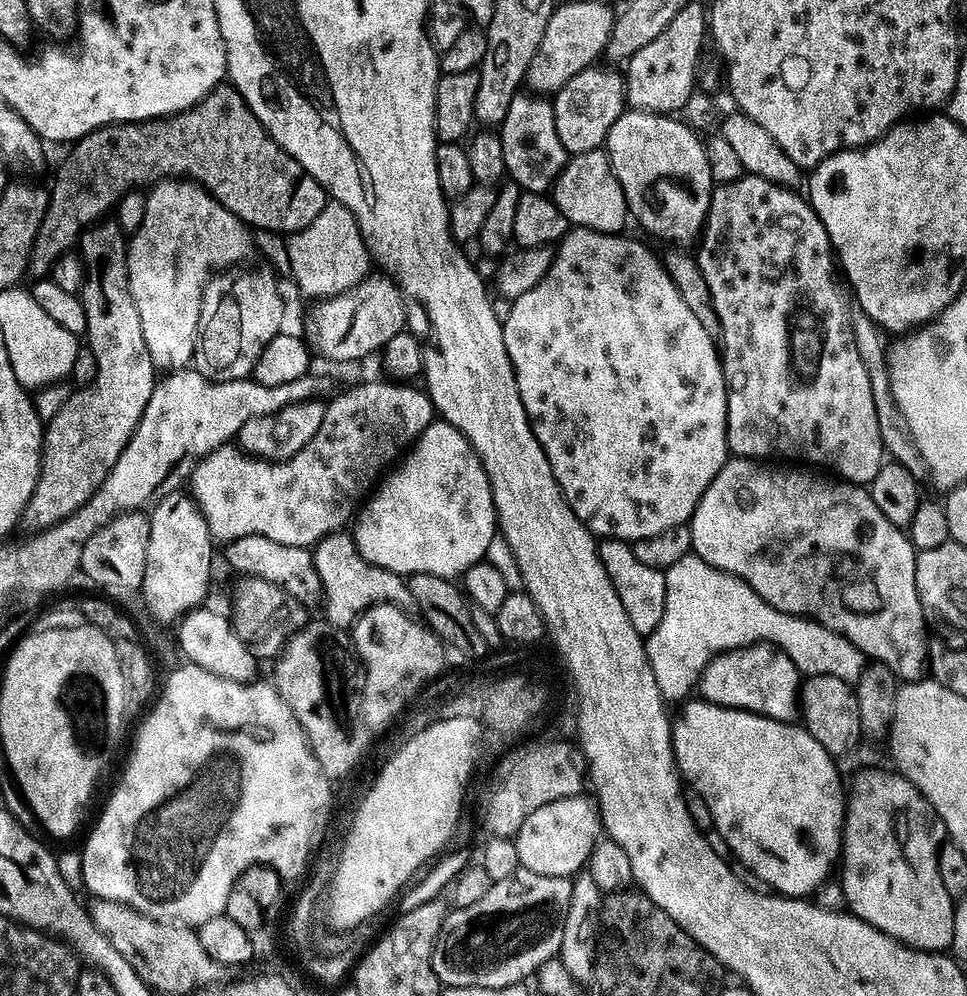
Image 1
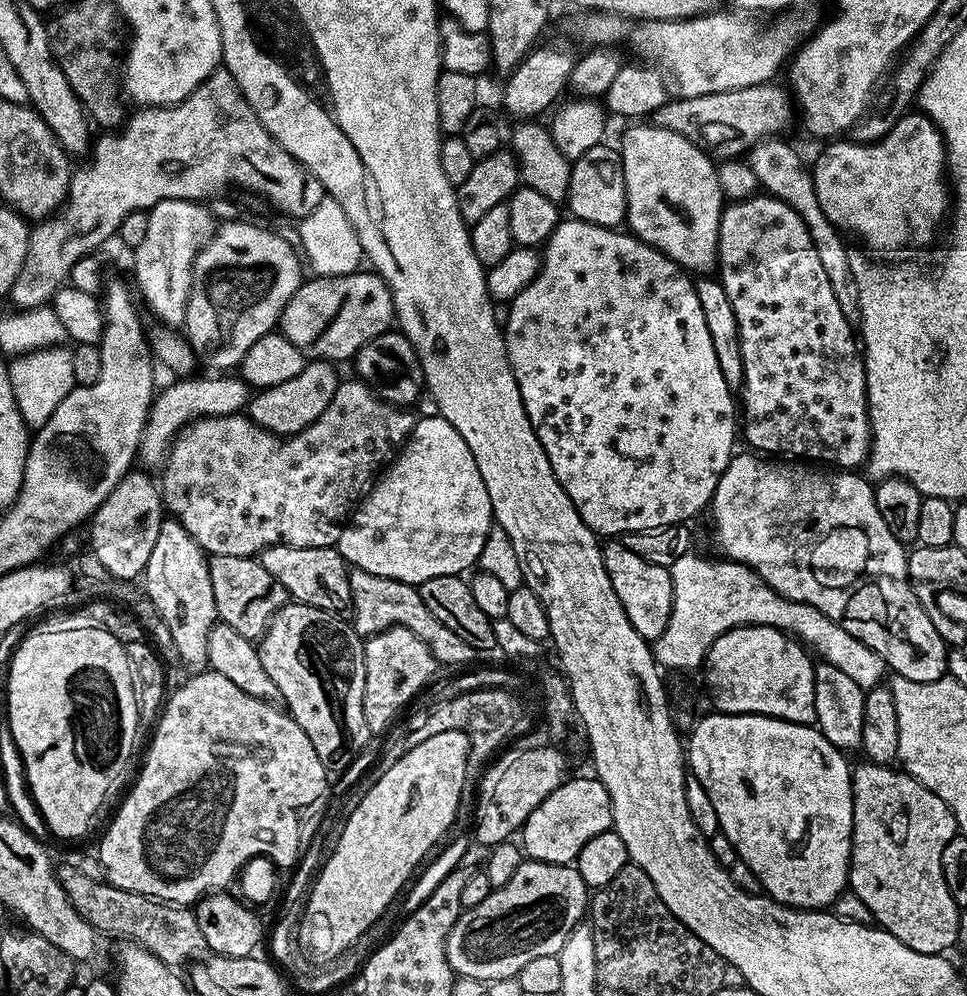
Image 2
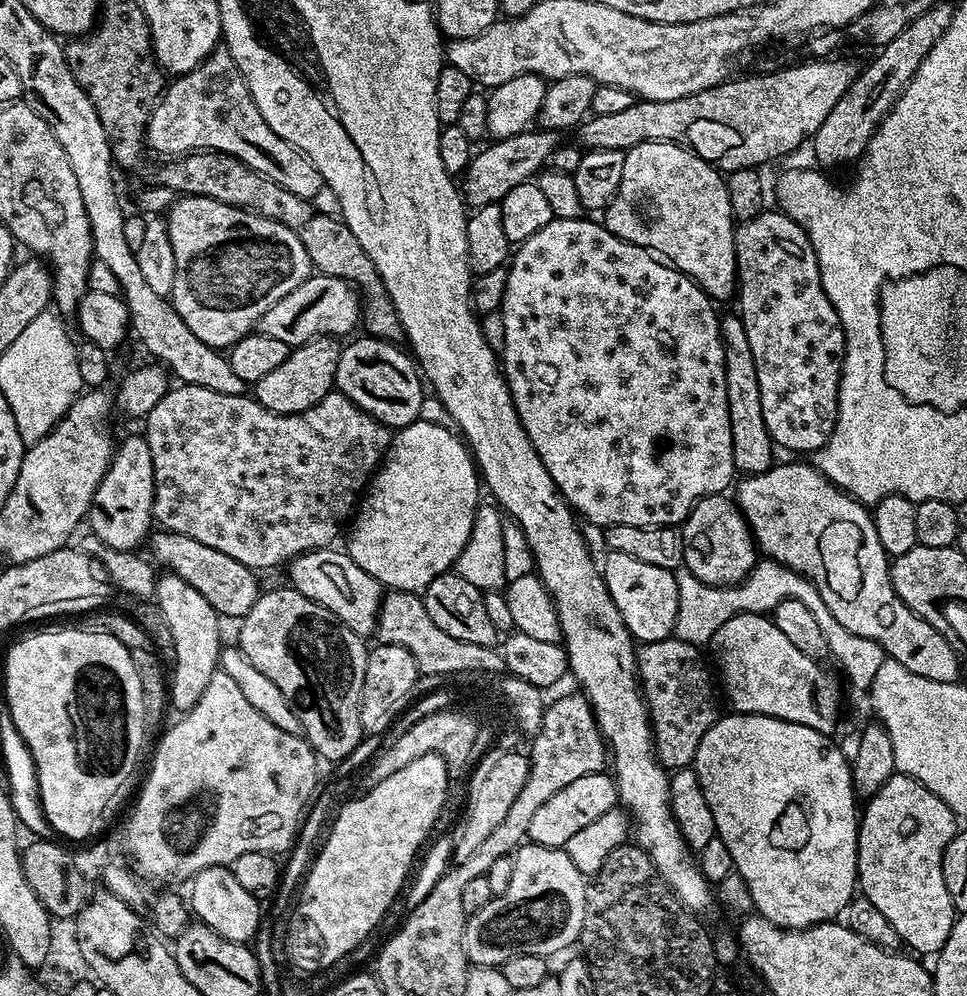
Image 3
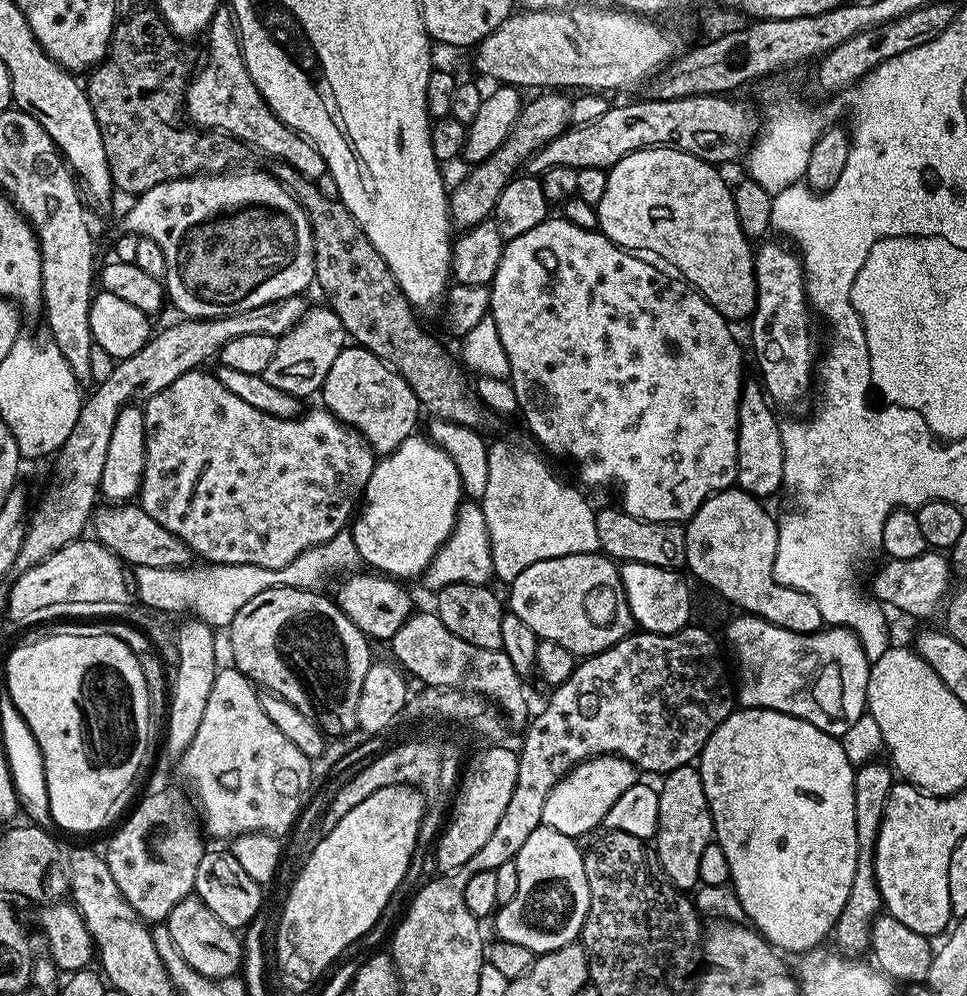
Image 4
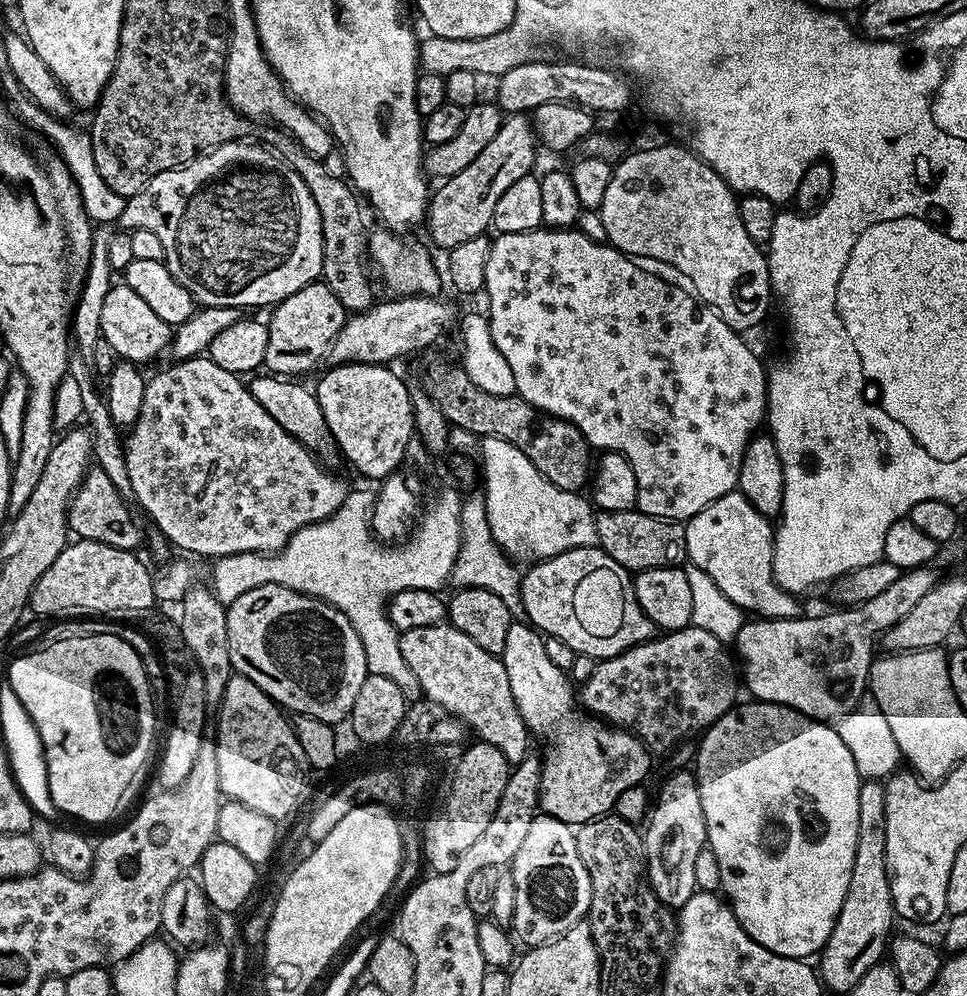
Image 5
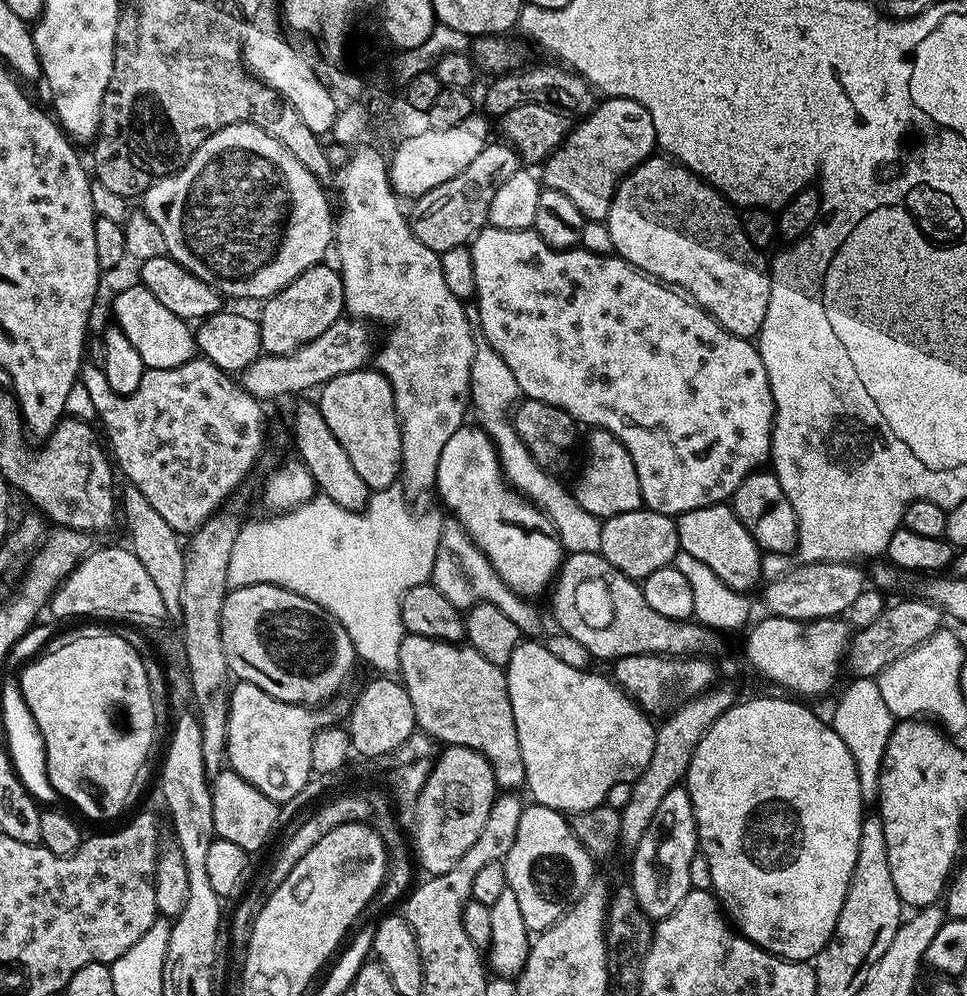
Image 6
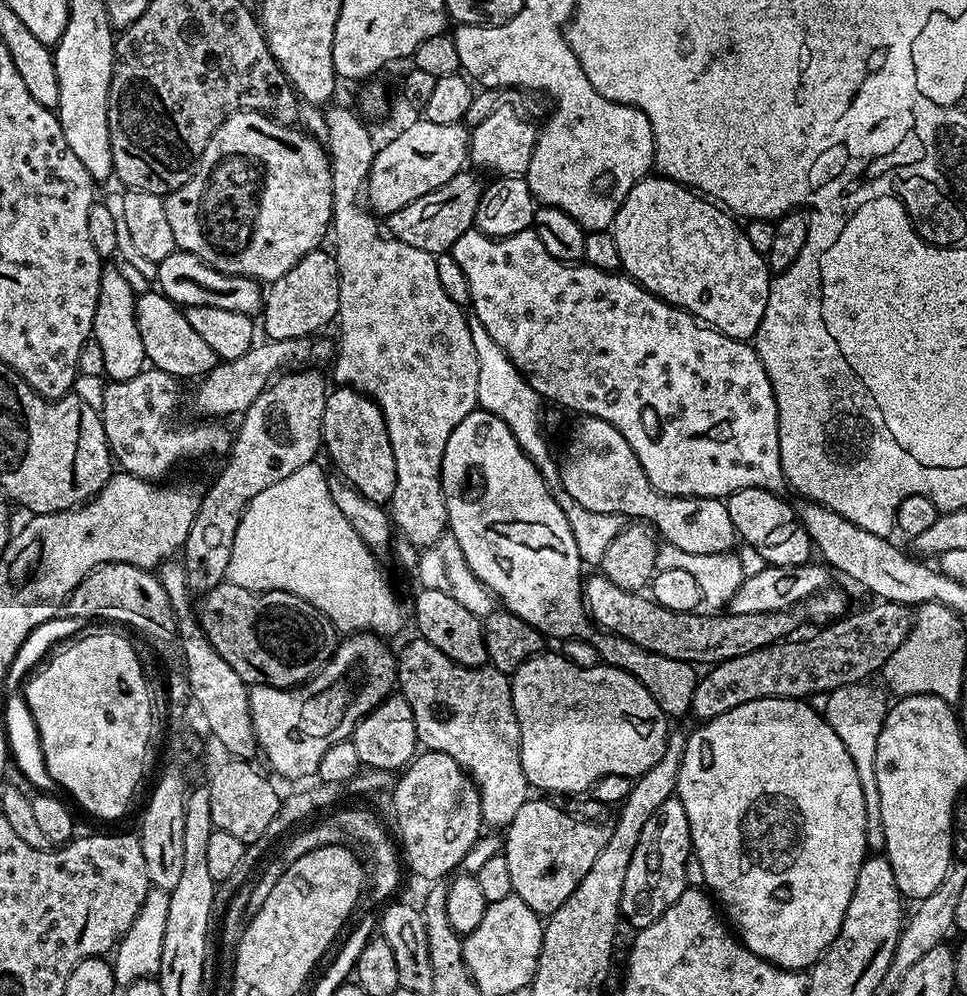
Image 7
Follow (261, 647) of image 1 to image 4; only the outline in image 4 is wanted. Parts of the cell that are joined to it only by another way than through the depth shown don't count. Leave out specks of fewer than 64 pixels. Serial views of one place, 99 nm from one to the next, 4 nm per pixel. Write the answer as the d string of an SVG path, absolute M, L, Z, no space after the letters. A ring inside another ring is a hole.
M124 502L119 506L97 507L92 513L91 527L96 527L95 539L109 548L118 559L133 569L138 566L162 566L163 568L182 568L191 565L194 553L166 526L158 526L150 514L136 502Z

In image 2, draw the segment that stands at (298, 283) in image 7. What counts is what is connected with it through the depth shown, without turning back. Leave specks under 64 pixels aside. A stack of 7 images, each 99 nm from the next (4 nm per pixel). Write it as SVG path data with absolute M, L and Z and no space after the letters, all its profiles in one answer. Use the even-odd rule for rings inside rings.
M309 359L302 374L290 378L290 382L282 382L282 386L259 389L246 405L248 419L259 428L273 432L275 436L293 436L304 432L306 426L310 426L310 422L314 422L318 414L322 414L322 410L330 406L334 390L338 390L342 382L342 376L336 373L336 368L335 363L327 360Z

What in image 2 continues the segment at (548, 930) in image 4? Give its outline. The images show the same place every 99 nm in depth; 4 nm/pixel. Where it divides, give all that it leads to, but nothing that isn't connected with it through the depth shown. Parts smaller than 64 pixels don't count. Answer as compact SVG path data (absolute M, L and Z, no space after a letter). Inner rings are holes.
M525 859L514 878L504 888L493 888L486 902L461 911L446 938L446 958L456 976L466 978L510 978L516 976L533 958L559 956L562 942L570 938L576 925L585 919L590 904L590 890L582 882L578 870L566 864L547 864Z

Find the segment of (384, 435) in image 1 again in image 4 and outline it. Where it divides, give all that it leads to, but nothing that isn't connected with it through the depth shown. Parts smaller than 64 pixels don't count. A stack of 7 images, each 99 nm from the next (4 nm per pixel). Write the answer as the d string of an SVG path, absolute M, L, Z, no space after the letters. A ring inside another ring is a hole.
M193 370L182 374L182 378L174 378L174 382L166 386L166 390L154 394L143 405L146 422L146 470L142 474L138 503L146 510L146 514L150 514L150 518L154 518L158 526L166 526L170 534L182 538L182 542L186 542L186 546L191 548L201 561L209 564L245 564L263 568L281 568L294 562L298 554L319 544L330 542L330 538L345 531L361 503L366 482L370 482L370 474L374 474L374 466L378 459L377 453L372 451L372 447L364 441L363 436L353 428L349 428L323 406L317 406L313 412L305 411L294 420L276 418L262 410L254 410L254 406L242 402L242 398L230 394L230 390L226 390L226 386L222 386L222 382L218 382L218 378L211 371L204 371L208 370Z

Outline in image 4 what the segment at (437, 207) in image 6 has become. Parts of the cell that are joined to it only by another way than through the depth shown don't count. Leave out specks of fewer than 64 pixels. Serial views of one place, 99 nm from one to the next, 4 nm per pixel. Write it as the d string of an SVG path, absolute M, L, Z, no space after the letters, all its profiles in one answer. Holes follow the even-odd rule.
M544 90L533 96L536 97L529 104L527 101L521 107L516 124L510 130L506 142L502 142L502 146L498 146L498 150L494 150L490 158L475 165L469 176L462 177L457 182L456 189L454 187L451 189L448 197L448 213L452 215L453 225L457 229L472 228L478 222L489 219L492 211L496 209L498 194L502 194L502 190L511 182L513 176L521 171L522 165L546 142L558 138L565 128L569 127L572 119L571 95L560 90Z

